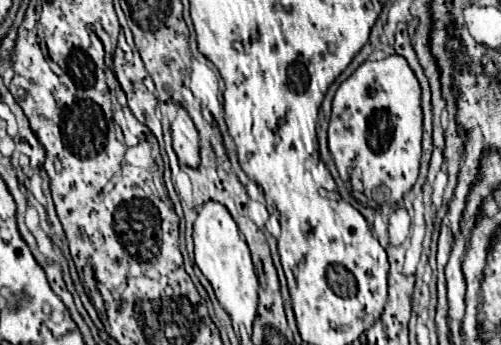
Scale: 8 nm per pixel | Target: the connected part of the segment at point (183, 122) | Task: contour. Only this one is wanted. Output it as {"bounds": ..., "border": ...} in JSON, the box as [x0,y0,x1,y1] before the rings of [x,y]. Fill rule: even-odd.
{"bounds":[171,104,199,168],"border":[[[177,104],[177,116],[171,122],[171,136],[173,136],[173,150],[179,162],[191,168],[197,168],[199,166],[199,136],[189,112],[181,104]]]}

